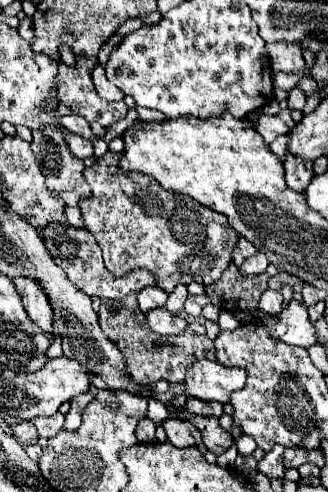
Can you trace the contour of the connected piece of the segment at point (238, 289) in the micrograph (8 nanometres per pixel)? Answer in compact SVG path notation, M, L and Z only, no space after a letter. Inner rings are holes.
M232 264L218 282L214 282L206 288L206 294L208 294L210 302L222 310L226 310L226 308L254 310L254 308L258 308L262 292L268 288L268 280L270 280L268 274L242 278L242 274L238 272L238 266ZM256 286L260 286L260 292L250 292Z

